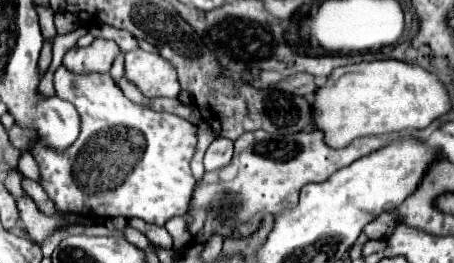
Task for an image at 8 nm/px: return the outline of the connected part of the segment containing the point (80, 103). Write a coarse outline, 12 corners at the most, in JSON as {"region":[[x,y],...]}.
{"region":[[110,73],[56,95],[82,117],[34,149],[60,211],[186,215],[196,125],[132,103]]}

